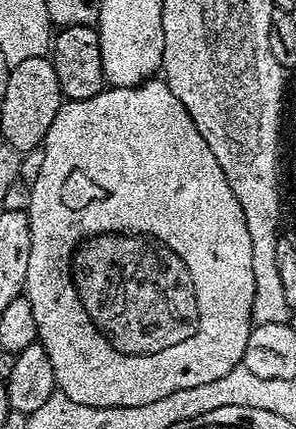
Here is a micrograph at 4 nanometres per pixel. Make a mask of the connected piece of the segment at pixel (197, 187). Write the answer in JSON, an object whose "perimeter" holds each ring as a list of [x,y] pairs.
{"perimeter":[[[151,79],[151,80],[148,80],[148,81],[143,81],[143,82],[142,82],[142,84],[140,84],[140,85],[133,85],[133,86],[132,86],[132,87],[120,87],[120,88],[119,88],[119,89],[115,89],[115,88],[113,88],[113,87],[108,87],[108,88],[105,88],[105,89],[104,89],[104,90],[103,90],[103,92],[100,92],[100,93],[97,93],[97,95],[95,95],[95,97],[93,97],[93,98],[92,98],[92,99],[88,99],[88,100],[87,100],[87,101],[67,101],[67,100],[63,100],[63,102],[62,102],[62,106],[61,106],[61,107],[60,107],[60,111],[56,111],[56,119],[52,119],[52,127],[48,127],[48,135],[47,135],[47,136],[46,136],[46,138],[45,138],[45,139],[43,139],[43,140],[42,140],[42,144],[41,144],[41,146],[40,146],[40,148],[41,148],[41,149],[42,149],[42,150],[43,150],[43,151],[44,151],[44,164],[43,164],[43,165],[42,165],[42,166],[41,166],[41,167],[40,167],[40,175],[36,175],[36,179],[35,179],[35,180],[34,180],[34,182],[33,182],[33,183],[32,183],[32,184],[31,184],[31,185],[30,185],[30,207],[29,207],[29,210],[28,210],[28,212],[29,212],[29,215],[30,215],[30,230],[31,230],[31,231],[32,231],[32,251],[31,251],[31,253],[30,253],[30,254],[29,254],[29,255],[28,255],[28,275],[27,275],[27,276],[26,276],[26,288],[25,288],[25,290],[24,290],[24,296],[26,296],[26,298],[27,298],[27,299],[28,299],[28,303],[32,303],[32,315],[33,315],[33,317],[35,317],[35,319],[36,319],[36,327],[37,327],[37,328],[38,328],[38,341],[39,341],[39,342],[40,342],[40,344],[41,344],[41,345],[42,345],[42,346],[43,346],[43,347],[44,347],[44,351],[48,351],[48,359],[52,359],[52,371],[53,371],[53,372],[54,372],[54,374],[55,374],[55,375],[56,375],[56,389],[57,389],[57,392],[59,392],[59,393],[62,393],[62,394],[63,394],[63,395],[65,395],[65,396],[66,396],[66,397],[67,397],[67,398],[68,398],[68,399],[72,399],[72,403],[84,403],[84,407],[144,407],[144,403],[156,403],[156,399],[164,399],[164,395],[172,395],[172,391],[180,391],[180,390],[181,390],[181,389],[187,389],[187,388],[188,388],[188,387],[200,387],[200,386],[201,386],[201,385],[202,385],[202,384],[203,384],[203,383],[212,383],[212,379],[220,379],[220,378],[222,378],[222,377],[223,377],[223,375],[228,375],[228,371],[232,371],[232,370],[233,370],[233,369],[235,369],[235,367],[236,367],[236,366],[238,366],[238,365],[240,365],[240,364],[242,364],[242,356],[243,356],[243,355],[244,355],[244,347],[248,347],[248,335],[249,335],[249,334],[250,334],[250,330],[251,330],[251,328],[252,328],[252,322],[253,322],[253,319],[254,319],[254,316],[253,316],[253,315],[252,315],[252,295],[253,295],[253,294],[254,294],[254,280],[253,280],[253,279],[252,279],[252,239],[251,239],[251,238],[250,238],[250,237],[249,237],[249,235],[248,235],[248,223],[247,223],[247,222],[246,222],[246,220],[245,220],[245,219],[244,219],[244,211],[240,211],[240,203],[236,203],[236,195],[232,195],[232,187],[228,187],[228,179],[224,179],[224,171],[220,171],[220,163],[216,163],[216,155],[212,155],[212,151],[211,151],[211,149],[209,149],[209,148],[208,148],[208,143],[204,143],[204,135],[200,135],[200,131],[196,131],[196,123],[192,123],[192,115],[188,115],[188,111],[187,111],[187,110],[186,110],[186,108],[185,108],[185,107],[184,107],[184,103],[180,103],[180,99],[176,99],[176,95],[172,95],[172,91],[171,91],[171,90],[170,90],[170,89],[169,89],[169,88],[168,88],[168,87],[167,87],[167,85],[166,85],[166,83],[165,83],[165,80],[162,80],[162,79]]]}

